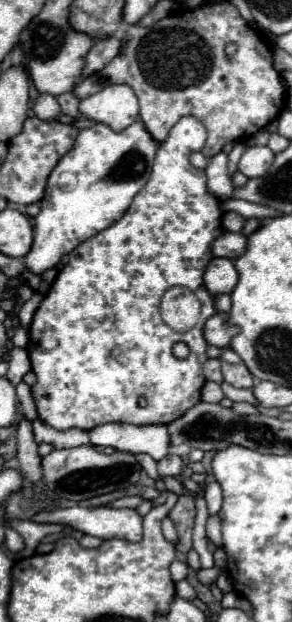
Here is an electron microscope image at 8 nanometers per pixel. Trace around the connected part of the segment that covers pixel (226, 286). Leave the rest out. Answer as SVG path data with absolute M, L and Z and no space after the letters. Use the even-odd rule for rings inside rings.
M212 258L204 272L204 286L212 296L228 294L238 282L234 262L228 258Z

